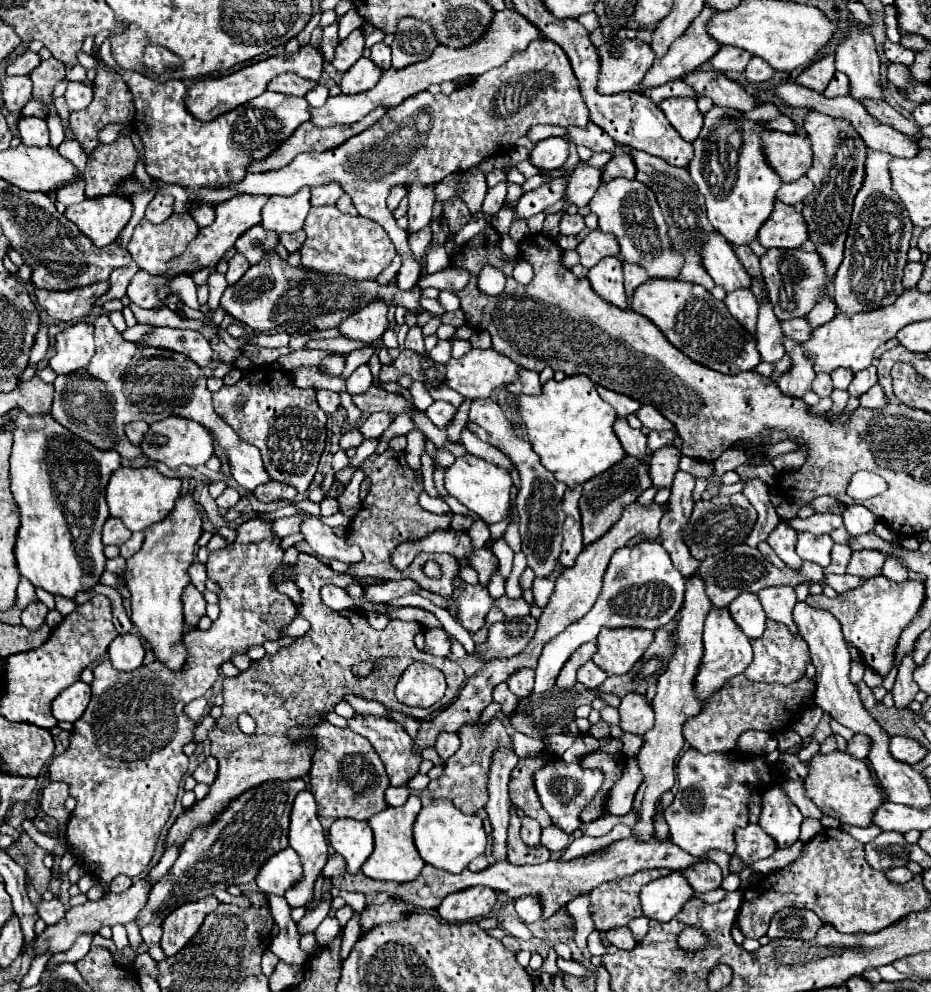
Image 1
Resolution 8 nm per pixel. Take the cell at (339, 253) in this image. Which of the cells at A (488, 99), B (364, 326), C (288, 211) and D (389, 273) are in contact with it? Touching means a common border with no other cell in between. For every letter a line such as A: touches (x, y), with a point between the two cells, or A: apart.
A: touches (381, 227)
B: apart
C: touches (306, 217)
D: touches (388, 266)

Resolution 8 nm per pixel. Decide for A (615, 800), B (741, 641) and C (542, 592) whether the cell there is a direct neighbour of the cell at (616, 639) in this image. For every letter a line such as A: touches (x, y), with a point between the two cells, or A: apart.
A: apart
B: apart
C: apart

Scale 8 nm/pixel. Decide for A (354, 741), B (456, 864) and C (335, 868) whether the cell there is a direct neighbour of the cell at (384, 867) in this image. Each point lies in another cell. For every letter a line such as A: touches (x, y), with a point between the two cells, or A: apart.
A: touches (377, 813)
B: touches (413, 839)
C: apart

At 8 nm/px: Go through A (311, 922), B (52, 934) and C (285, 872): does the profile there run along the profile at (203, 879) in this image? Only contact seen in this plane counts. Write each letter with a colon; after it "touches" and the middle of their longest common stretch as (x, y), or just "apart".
A: apart
B: touches (144, 904)
C: touches (268, 859)

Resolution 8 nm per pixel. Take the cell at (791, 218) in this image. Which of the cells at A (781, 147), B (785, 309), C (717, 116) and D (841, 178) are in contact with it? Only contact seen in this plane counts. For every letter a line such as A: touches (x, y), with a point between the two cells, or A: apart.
A: apart
B: touches (783, 247)
C: touches (766, 220)
D: touches (806, 225)

